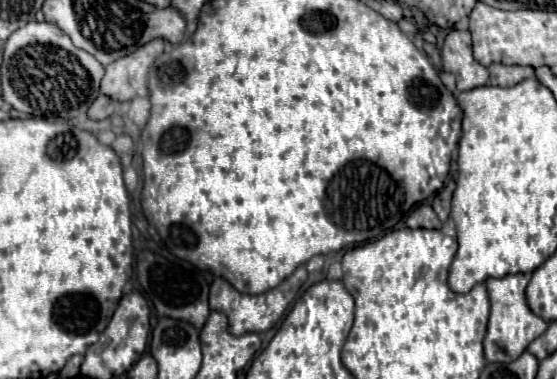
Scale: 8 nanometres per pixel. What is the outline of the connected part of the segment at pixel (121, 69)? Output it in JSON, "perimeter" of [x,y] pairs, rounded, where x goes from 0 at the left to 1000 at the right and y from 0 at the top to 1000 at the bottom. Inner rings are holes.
{"perimeter":[[[276,103],[241,140],[208,156],[190,177],[190,193],[180,219],[180,245],[205,261],[205,266],[233,266],[241,256],[266,251],[266,182],[276,156],[291,140],[294,108]]]}

